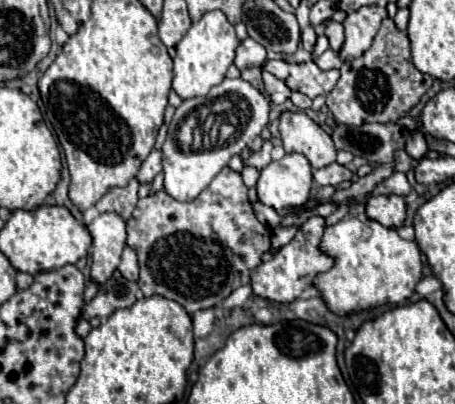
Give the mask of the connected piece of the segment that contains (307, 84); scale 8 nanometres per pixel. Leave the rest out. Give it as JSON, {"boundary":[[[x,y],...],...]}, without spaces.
{"boundary":[[[268,61],[264,69],[286,81],[292,91],[300,91],[310,99],[318,95],[328,95],[340,77],[338,69],[322,71],[314,61],[306,61],[300,65],[290,65],[286,61]]]}

